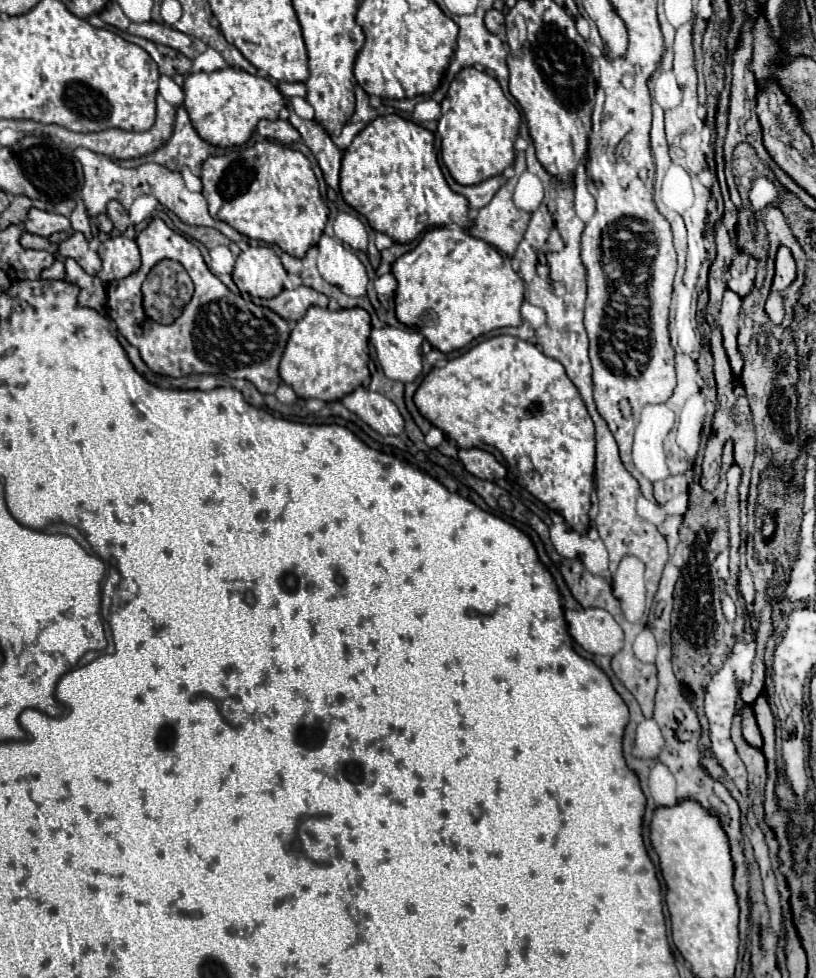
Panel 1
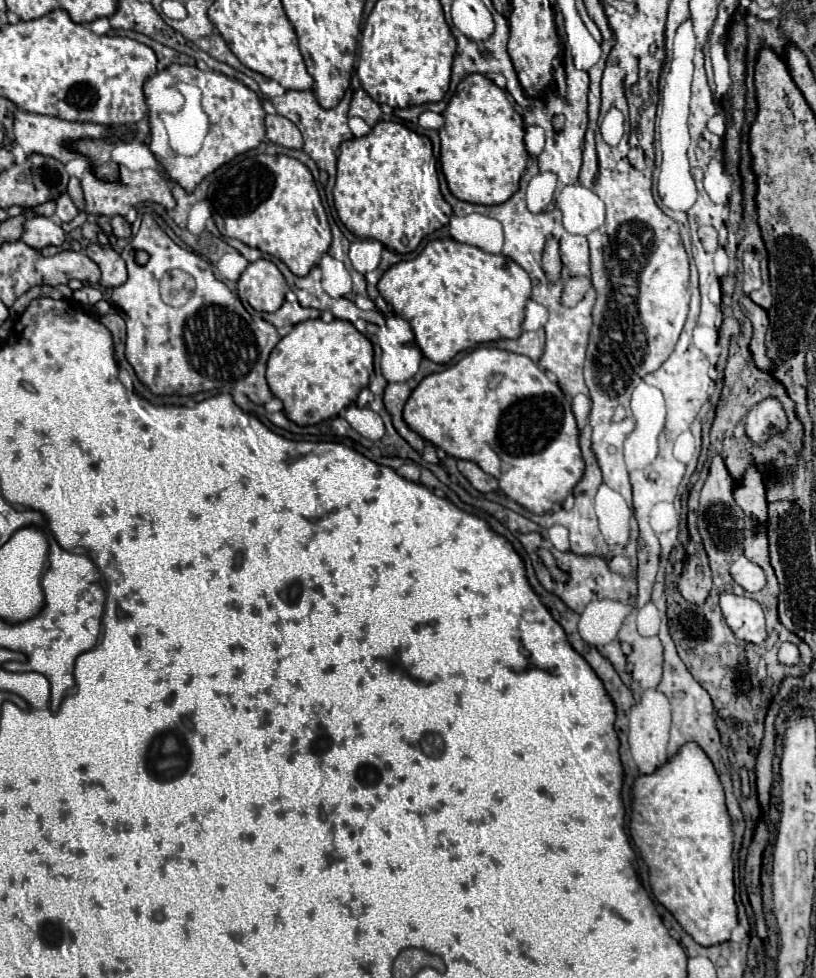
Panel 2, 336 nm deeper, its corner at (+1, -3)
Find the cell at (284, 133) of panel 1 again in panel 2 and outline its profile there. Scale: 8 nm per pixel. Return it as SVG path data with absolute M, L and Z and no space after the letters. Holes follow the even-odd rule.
M267 115L265 127L267 127L267 139L271 143L281 145L281 147L291 147L291 149L303 147L303 137L289 119L285 119L281 115Z

